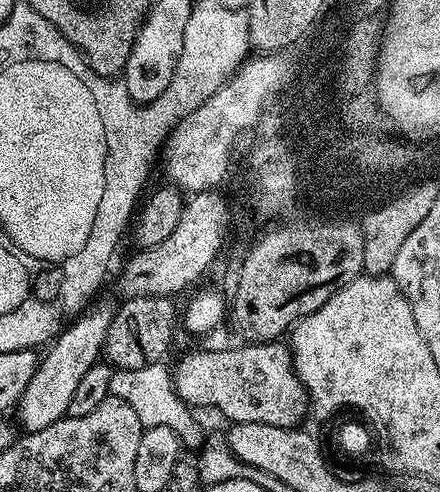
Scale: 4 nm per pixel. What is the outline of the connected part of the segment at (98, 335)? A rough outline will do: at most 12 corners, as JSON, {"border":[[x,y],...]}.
{"border":[[114,308],[51,341],[18,405],[25,433],[63,420],[101,359]]}

